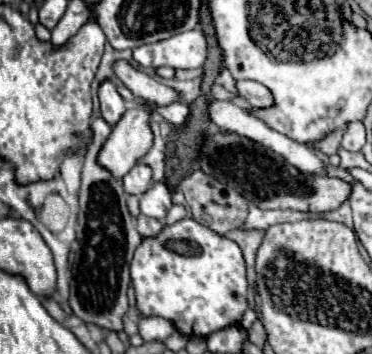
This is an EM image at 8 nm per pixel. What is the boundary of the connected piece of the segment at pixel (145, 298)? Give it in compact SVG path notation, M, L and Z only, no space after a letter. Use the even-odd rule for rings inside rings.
M183 218L165 226L157 238L143 238L131 262L137 308L143 316L161 316L171 320L185 336L209 336L215 330L237 324L247 308L245 260L239 246L213 230L207 230L193 218ZM167 240L193 240L201 246L201 256L181 256L165 248Z

